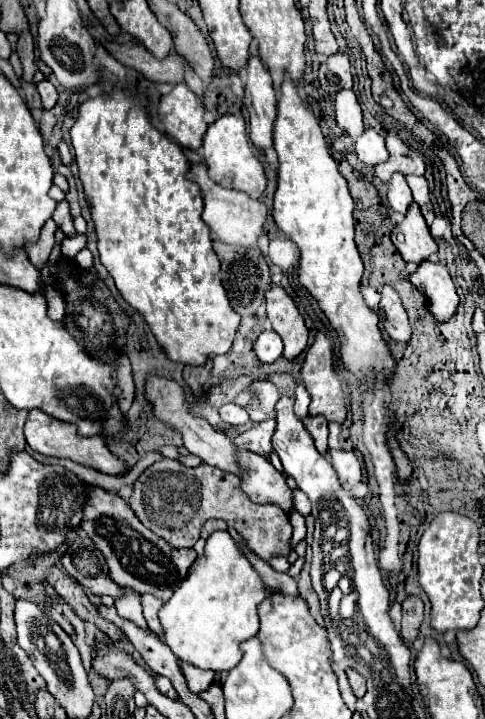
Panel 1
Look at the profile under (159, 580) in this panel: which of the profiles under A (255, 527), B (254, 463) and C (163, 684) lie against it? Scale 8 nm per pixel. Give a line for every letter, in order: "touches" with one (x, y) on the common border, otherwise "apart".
A: touches (153, 531)
B: apart
C: apart

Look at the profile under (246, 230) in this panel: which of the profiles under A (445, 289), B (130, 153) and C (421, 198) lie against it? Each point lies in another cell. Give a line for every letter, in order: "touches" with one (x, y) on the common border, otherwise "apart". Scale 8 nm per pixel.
A: apart
B: touches (202, 200)
C: apart

